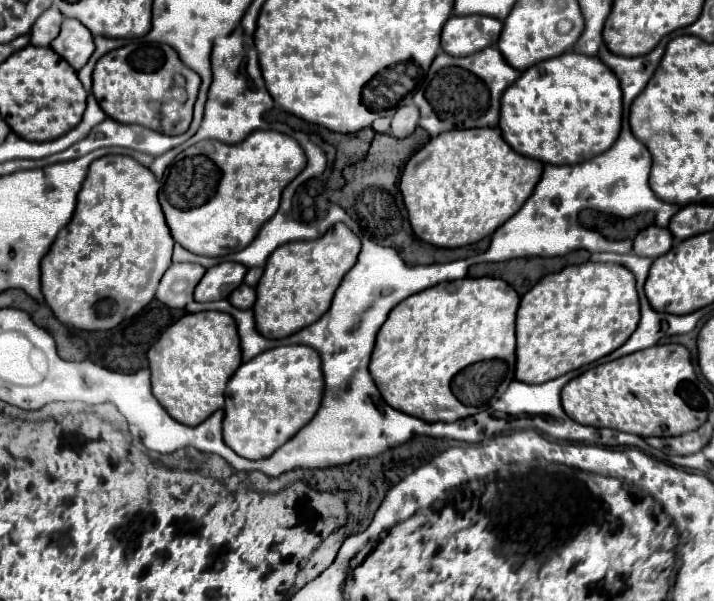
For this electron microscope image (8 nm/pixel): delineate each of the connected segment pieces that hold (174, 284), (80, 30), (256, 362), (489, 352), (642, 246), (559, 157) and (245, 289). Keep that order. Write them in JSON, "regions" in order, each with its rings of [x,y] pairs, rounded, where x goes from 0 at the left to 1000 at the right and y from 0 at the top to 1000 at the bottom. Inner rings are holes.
{"regions":[[[[242,438],[220,478],[220,498],[239,514],[259,514],[284,458],[287,444],[279,438]]],[[[91,32],[85,42],[85,55],[71,72],[71,82],[77,82],[97,108],[102,108],[105,118],[111,118],[133,85],[130,58],[127,52],[108,32]]],[[[399,574],[377,581],[340,604],[318,637],[312,730],[343,764],[371,764],[441,694],[452,654],[450,597],[438,577]]],[[[671,461],[671,464],[640,464],[640,468],[626,468],[626,471],[615,471],[606,474],[595,484],[587,484],[576,494],[570,494],[567,501],[562,501],[542,527],[542,534],[534,541],[531,554],[528,554],[528,571],[525,571],[525,584],[520,594],[520,607],[517,617],[522,624],[522,631],[528,634],[528,644],[534,647],[536,664],[550,674],[553,681],[570,687],[570,691],[581,691],[592,700],[643,700],[660,691],[668,691],[671,684],[685,681],[690,664],[699,664],[713,637],[721,631],[721,527],[724,527],[724,514],[727,514],[727,501],[730,494],[724,491],[724,484],[704,464],[690,464],[690,461]]],[[[909,374],[892,388],[892,394],[887,401],[887,421],[898,424],[898,428],[920,431],[920,428],[931,424],[940,414],[940,408],[943,408],[943,391],[934,378]]],[[[791,88],[738,115],[702,161],[702,221],[724,255],[772,275],[808,275],[847,255],[867,228],[873,155],[864,125],[839,98]]],[[[338,474],[338,481],[329,481],[321,494],[321,501],[326,507],[332,507],[335,514],[352,514],[357,507],[357,481],[349,474]]]]}

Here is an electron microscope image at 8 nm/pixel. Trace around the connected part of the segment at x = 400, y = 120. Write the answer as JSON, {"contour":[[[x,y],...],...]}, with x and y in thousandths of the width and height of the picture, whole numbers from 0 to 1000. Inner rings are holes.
{"contour":[[[567,175],[556,181],[548,201],[548,225],[553,228],[573,228],[587,205],[587,181],[581,175]]]}

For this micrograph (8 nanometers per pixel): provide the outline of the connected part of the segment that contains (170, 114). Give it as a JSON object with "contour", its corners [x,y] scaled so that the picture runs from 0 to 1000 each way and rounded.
{"contour":[[[186,68],[144,92],[130,118],[130,158],[141,181],[168,205],[200,208],[220,221],[254,225],[270,198],[282,128],[237,75]]]}

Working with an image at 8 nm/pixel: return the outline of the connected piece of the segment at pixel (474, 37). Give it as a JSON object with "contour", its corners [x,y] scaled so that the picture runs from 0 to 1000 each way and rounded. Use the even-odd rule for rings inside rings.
{"contour":[[[632,25],[618,55],[618,78],[629,92],[651,95],[685,75],[693,75],[702,48],[704,48],[704,38],[690,28]]]}

